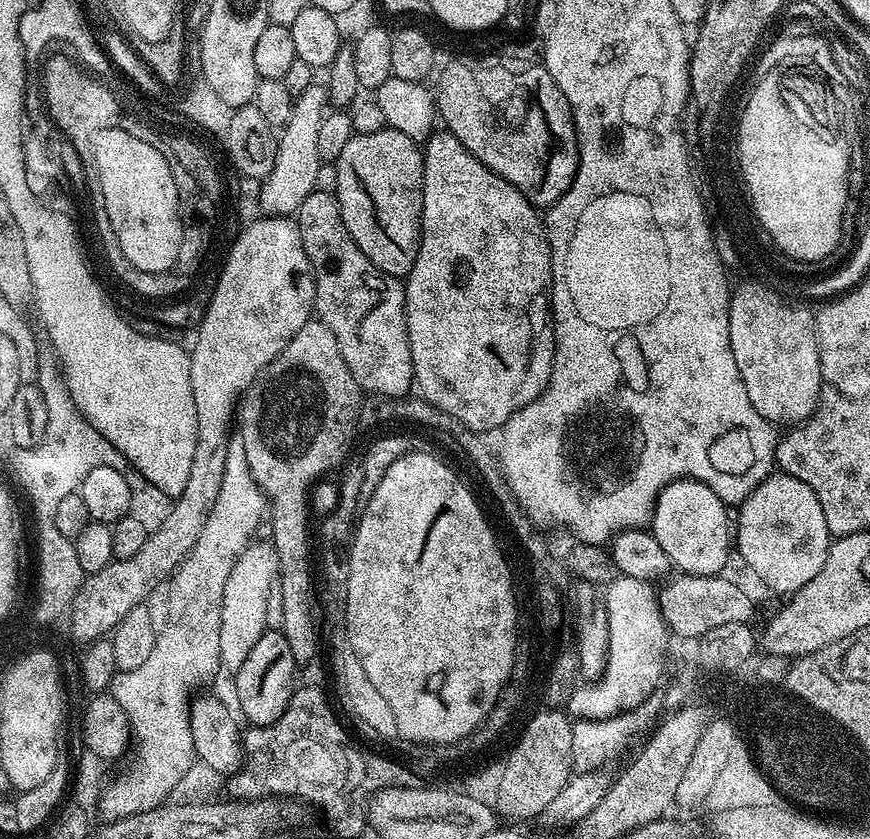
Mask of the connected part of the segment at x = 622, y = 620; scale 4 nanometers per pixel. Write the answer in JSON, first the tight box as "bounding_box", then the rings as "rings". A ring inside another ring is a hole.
{"bounding_box":[598,574,666,710],"rings":[[[620,574],[607,585],[604,594],[603,605],[608,615],[608,648],[614,648],[614,638],[620,638],[620,652],[630,652],[630,656],[614,656],[614,672],[610,672],[610,666],[605,666],[606,678],[598,679],[608,682],[608,688],[614,682],[624,684],[622,700],[625,710],[645,703],[649,699],[647,696],[659,686],[660,675],[664,672],[666,648],[654,650],[650,646],[650,636],[658,635],[657,629],[651,624],[656,616],[656,598],[653,593],[650,594],[650,588],[649,581]]]}

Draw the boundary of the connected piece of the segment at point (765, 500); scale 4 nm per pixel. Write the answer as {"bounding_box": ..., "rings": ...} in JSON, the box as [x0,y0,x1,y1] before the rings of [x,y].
{"bounding_box":[734,474,830,592],"rings":[[[773,474],[739,505],[740,517],[734,520],[734,548],[740,551],[744,564],[772,592],[797,592],[826,562],[830,533],[822,502],[798,478],[787,474]]]}

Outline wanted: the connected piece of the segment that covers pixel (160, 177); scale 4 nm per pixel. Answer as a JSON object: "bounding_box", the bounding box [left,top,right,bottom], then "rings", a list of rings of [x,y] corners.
{"bounding_box":[90,129,182,271],"rings":[[[120,129],[98,130],[90,142],[91,148],[92,160],[96,163],[96,184],[122,254],[139,270],[173,271],[182,242],[182,226],[178,190],[165,158],[149,143]]]}

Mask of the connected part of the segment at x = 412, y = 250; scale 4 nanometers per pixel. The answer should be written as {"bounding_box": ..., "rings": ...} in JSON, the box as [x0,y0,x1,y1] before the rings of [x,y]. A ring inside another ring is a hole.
{"bounding_box":[334,127,424,277],"rings":[[[390,127],[378,130],[378,134],[354,134],[335,160],[334,168],[334,191],[342,210],[342,222],[355,244],[386,274],[407,277],[420,249],[420,215],[424,201],[424,154],[421,145]],[[400,212],[410,212],[404,214],[410,216],[410,242],[406,242],[406,236],[400,236],[408,232],[406,226],[400,226],[400,222],[404,222]],[[390,220],[394,220],[394,226],[388,226]],[[388,238],[396,244],[394,248],[388,248]]]}

